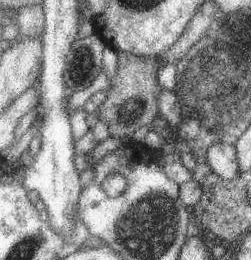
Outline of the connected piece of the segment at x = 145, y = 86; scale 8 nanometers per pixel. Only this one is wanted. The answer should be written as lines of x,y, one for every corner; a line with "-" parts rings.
131,53
119,55
119,75
113,81
113,87
109,89
107,99
95,111
99,119
107,125
109,137
115,137
115,139
131,137
137,129
141,129
143,125
149,127
149,123
161,117
159,97
163,89
159,87
159,83
155,83
157,71
161,67
165,67
165,63
161,63
161,59
157,57
137,57

